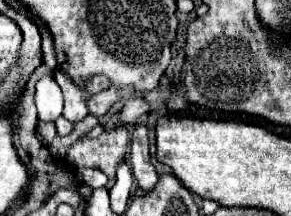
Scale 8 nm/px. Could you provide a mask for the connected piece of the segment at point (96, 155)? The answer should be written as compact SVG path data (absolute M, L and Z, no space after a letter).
M118 126L98 138L80 138L68 148L66 160L76 168L98 168L112 178L116 174L116 164L126 156L126 146L128 130Z

